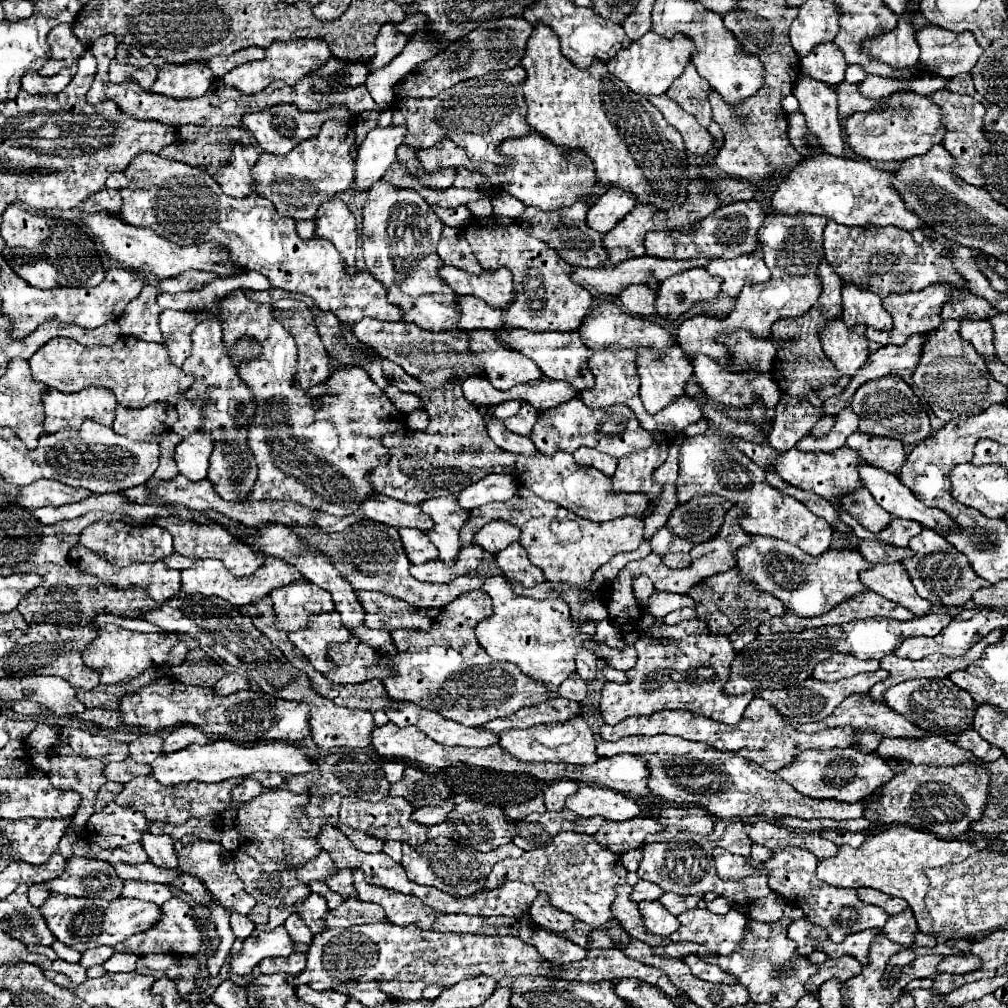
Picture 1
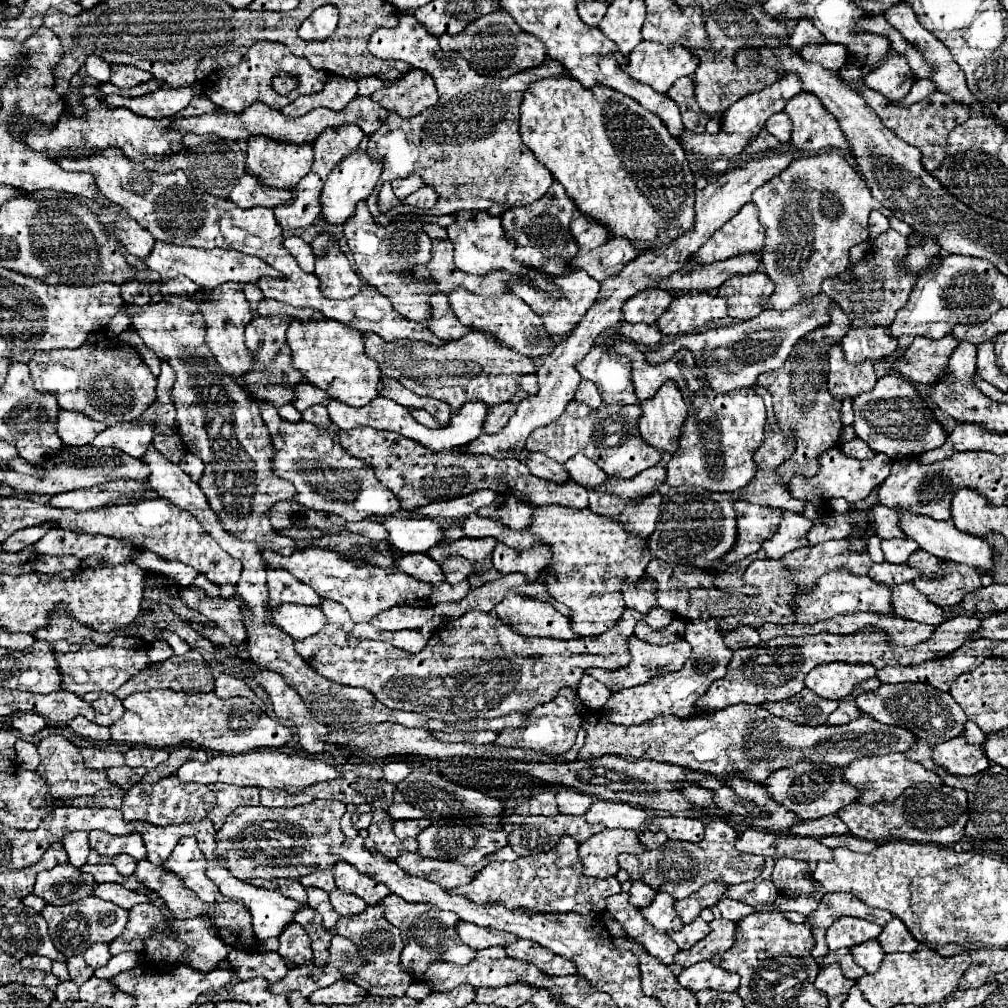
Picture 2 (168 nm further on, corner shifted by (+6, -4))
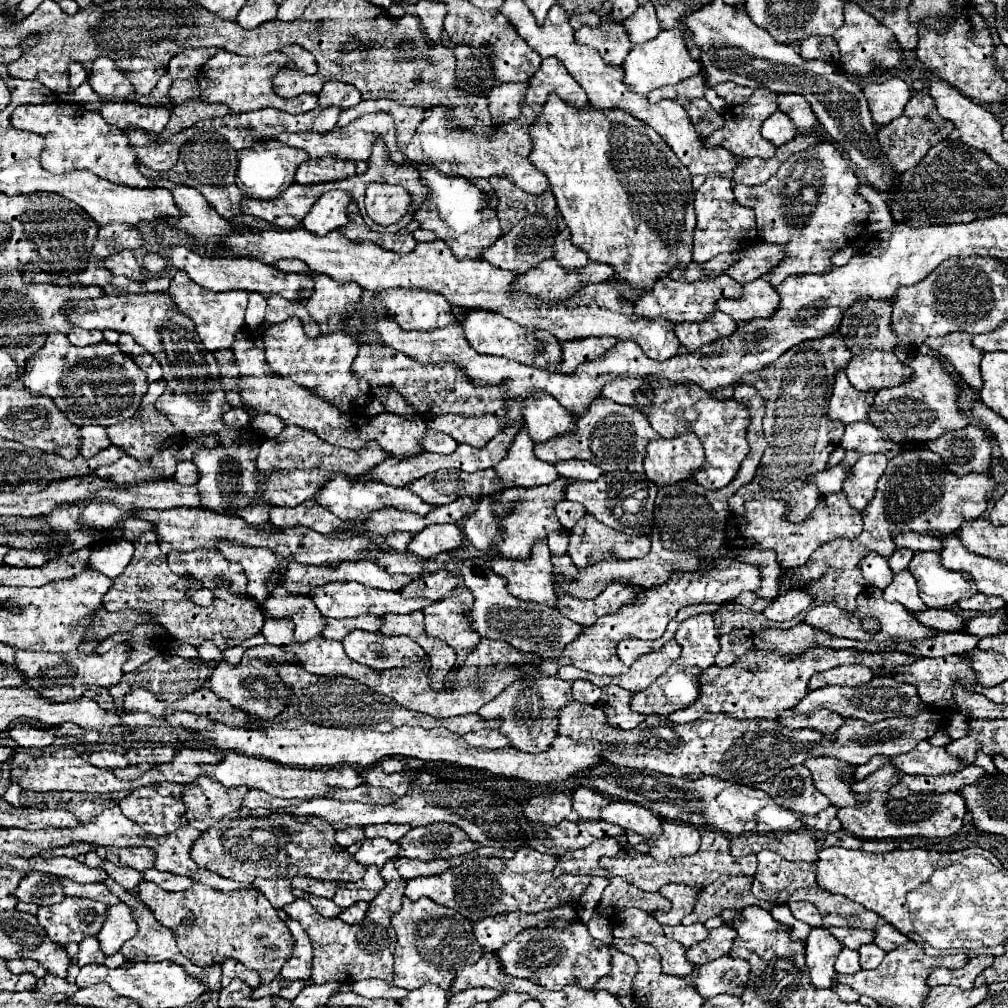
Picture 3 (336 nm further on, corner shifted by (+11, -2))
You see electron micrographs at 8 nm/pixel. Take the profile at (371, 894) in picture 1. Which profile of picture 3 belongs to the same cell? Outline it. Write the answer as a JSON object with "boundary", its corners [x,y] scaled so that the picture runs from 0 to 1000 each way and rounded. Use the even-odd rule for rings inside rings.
{"boundary":[[[401,892],[399,904],[389,908],[389,920],[395,932],[391,943],[391,977],[401,981],[415,981],[421,975],[433,975],[446,985],[452,963],[472,955],[480,945],[468,926],[468,914],[456,910],[448,902],[429,896],[427,892],[415,892],[413,896]]]}

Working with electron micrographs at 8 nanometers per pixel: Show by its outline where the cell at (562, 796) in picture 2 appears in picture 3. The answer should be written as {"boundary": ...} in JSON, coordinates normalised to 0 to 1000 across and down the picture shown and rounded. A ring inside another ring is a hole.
{"boundary":[[[575,781],[567,789],[567,797],[569,797],[569,805],[577,813],[593,814],[595,813],[595,803],[601,801],[603,797],[607,797],[607,793],[597,789],[595,785],[591,785],[587,781]]]}

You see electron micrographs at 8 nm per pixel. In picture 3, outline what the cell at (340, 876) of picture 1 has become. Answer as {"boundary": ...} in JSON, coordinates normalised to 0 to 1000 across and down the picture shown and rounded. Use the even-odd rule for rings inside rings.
{"boundary":[[[353,896],[349,898],[345,904],[339,904],[335,910],[345,916],[345,918],[353,918],[353,916],[359,916],[361,910],[363,910],[363,904],[365,904],[365,896]]]}

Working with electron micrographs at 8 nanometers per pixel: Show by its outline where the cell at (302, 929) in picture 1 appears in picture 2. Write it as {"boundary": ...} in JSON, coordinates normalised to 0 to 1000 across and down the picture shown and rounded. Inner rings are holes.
{"boundary":[[[287,916],[277,928],[277,945],[293,957],[299,957],[311,949],[309,934],[297,916]]]}

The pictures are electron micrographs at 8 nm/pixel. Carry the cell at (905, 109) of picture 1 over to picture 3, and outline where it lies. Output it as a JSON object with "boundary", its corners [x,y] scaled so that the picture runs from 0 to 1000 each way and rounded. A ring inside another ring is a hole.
{"boundary":[[[774,92],[772,94],[772,108],[778,110],[788,120],[788,124],[792,126],[794,132],[798,132],[810,124],[810,116],[806,114],[804,102],[796,94]]]}

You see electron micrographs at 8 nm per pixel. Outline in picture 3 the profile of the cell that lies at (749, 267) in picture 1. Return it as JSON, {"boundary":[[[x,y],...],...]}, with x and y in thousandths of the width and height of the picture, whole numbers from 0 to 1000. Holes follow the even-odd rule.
{"boundary":[[[750,277],[746,281],[738,281],[738,297],[714,297],[712,307],[722,311],[730,318],[746,318],[746,316],[762,316],[770,311],[774,303],[774,295],[770,287],[758,279]]]}

